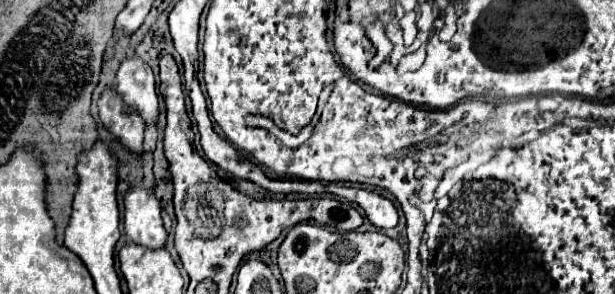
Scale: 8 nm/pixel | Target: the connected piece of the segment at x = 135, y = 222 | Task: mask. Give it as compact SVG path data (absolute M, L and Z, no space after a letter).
M135 187L125 195L125 235L131 243L137 243L145 249L161 249L167 241L167 231L161 221L161 203L143 187Z

